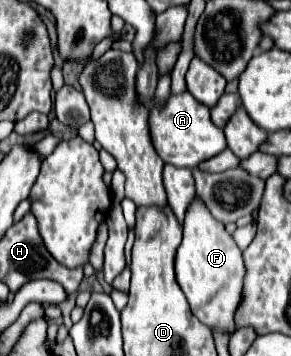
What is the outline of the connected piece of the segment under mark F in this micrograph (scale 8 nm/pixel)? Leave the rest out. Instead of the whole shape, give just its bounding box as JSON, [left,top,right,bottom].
[175,196,243,332]

